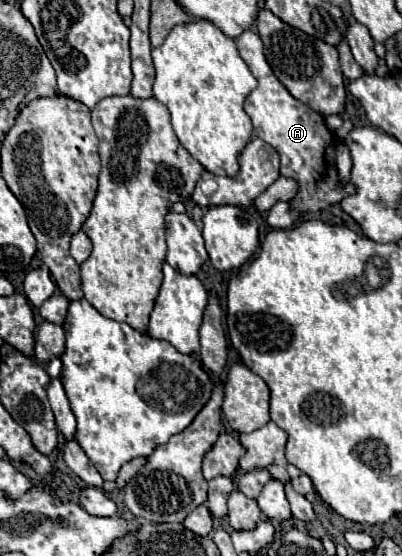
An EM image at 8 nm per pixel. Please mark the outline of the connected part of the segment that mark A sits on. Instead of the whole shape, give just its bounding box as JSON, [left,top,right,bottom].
[235,30,355,212]

